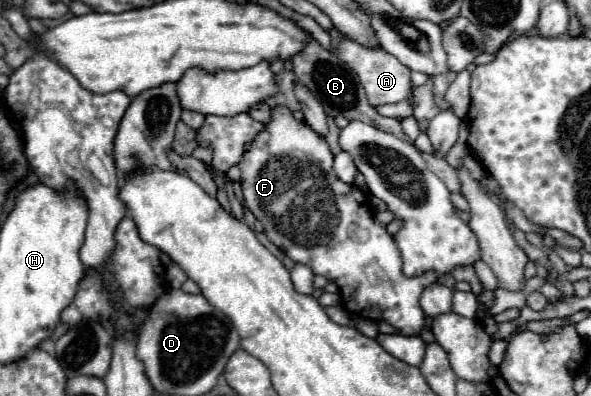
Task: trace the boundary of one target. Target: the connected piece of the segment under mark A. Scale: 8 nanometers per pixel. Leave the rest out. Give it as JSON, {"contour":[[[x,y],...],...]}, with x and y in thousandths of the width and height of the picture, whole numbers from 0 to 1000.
{"contour":[[[580,91],[577,111],[570,116],[570,141],[574,141],[574,152],[580,152],[580,162],[587,162],[607,192],[607,207],[618,222],[618,237],[621,237],[621,253],[628,268],[668,263],[668,258],[682,258],[695,242],[692,172],[685,162],[679,162],[668,141],[651,131],[648,121],[621,121],[621,116],[611,116],[607,106]]]}

